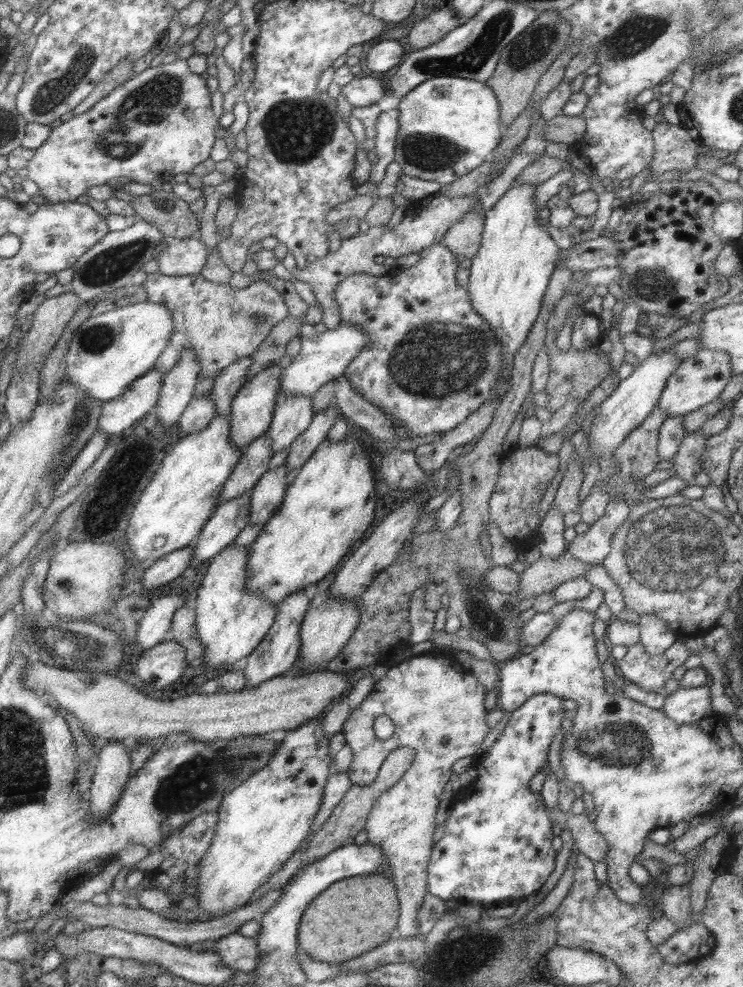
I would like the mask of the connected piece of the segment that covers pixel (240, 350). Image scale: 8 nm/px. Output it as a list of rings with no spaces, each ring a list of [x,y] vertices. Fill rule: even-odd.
[[[155,272],[147,274],[141,286],[147,300],[163,304],[173,320],[173,334],[152,366],[153,370],[163,375],[179,360],[181,348],[191,348],[199,364],[197,380],[213,379],[227,364],[251,356],[273,325],[288,316],[281,294],[263,282],[252,282],[248,287],[237,290],[228,284],[208,282],[199,273],[164,276]],[[259,319],[263,319],[263,322],[259,322]]]

